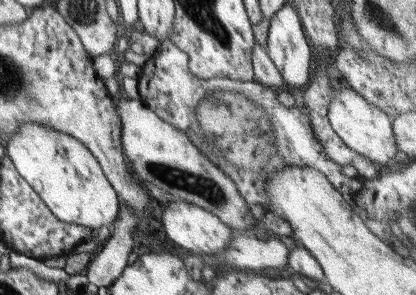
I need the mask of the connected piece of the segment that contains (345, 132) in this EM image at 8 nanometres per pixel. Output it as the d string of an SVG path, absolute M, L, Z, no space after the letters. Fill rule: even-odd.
M352 88L333 90L333 98L328 110L329 123L341 140L360 155L375 161L379 169L389 170L395 166L392 160L398 155L397 141L392 129L391 117L379 107L368 103L364 97Z

